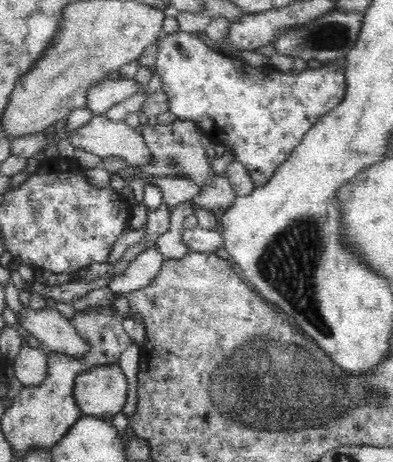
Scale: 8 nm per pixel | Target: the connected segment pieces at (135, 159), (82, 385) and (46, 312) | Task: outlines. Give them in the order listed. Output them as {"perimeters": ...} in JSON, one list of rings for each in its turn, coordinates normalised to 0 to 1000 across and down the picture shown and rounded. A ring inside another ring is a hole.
{"perimeters":[[[[237,249],[234,258],[219,273],[176,288],[173,303],[188,320],[209,320],[254,342],[305,338],[321,346],[328,366],[338,368],[346,368],[349,359],[374,357],[384,348],[389,335],[372,316],[372,301],[341,279],[328,277],[318,264],[285,262],[275,249]]],[[[300,786],[239,792],[191,818],[186,853],[211,898],[285,907],[316,883],[326,827]]],[[[61,665],[43,688],[74,727],[92,729],[137,764],[209,777],[232,762],[232,745],[201,723],[183,695],[158,684],[145,669],[117,665],[87,673]]]]}

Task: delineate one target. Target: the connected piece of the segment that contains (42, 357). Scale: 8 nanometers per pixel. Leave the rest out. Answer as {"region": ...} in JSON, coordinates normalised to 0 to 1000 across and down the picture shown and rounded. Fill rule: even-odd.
{"region":[[[64,745],[33,788],[38,816],[59,835],[102,835],[122,814],[122,768]]]}

